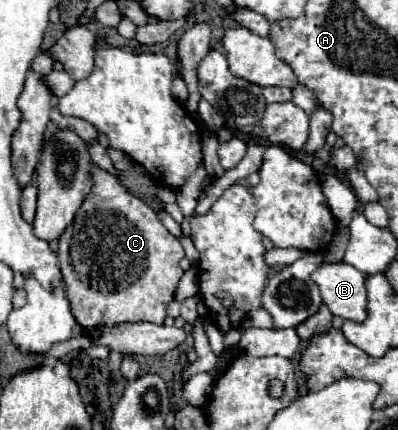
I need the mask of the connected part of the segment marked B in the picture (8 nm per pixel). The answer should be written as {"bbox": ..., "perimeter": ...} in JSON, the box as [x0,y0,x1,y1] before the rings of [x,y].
{"bbox":[311,262,367,322],"perimeter":[[[345,262],[321,264],[311,280],[319,286],[323,304],[333,316],[363,322],[367,318],[365,274]]]}

